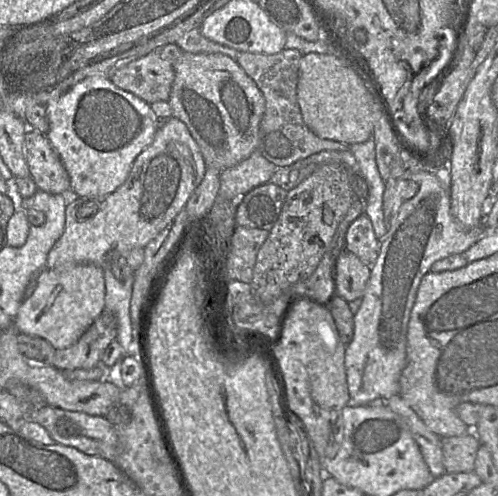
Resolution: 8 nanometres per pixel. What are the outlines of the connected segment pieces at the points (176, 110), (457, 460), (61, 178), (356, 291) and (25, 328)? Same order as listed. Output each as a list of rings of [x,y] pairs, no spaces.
[[[183,52],[174,65],[175,78],[168,103],[172,117],[188,127],[207,167],[224,170],[248,158],[259,142],[265,99],[238,63],[223,54]]]
[[[473,433],[441,439],[446,473],[474,472],[477,451],[482,442]]]
[[[27,128],[24,156],[30,177],[39,190],[50,194],[68,194],[69,175],[45,134],[36,129]]]
[[[343,251],[334,268],[335,295],[350,302],[362,297],[371,275],[371,265],[363,263],[356,255]]]
[[[94,264],[43,269],[33,294],[23,301],[13,318],[16,330],[43,338],[57,349],[74,345],[105,309],[103,272],[102,267]]]

